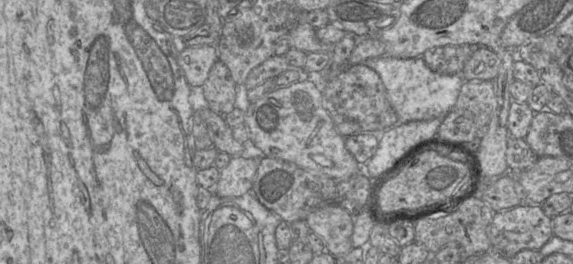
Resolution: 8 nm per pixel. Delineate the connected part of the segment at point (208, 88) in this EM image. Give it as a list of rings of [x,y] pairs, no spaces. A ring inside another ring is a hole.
[[[222,61],[212,66],[202,88],[208,107],[214,112],[225,115],[235,108],[238,84]]]

